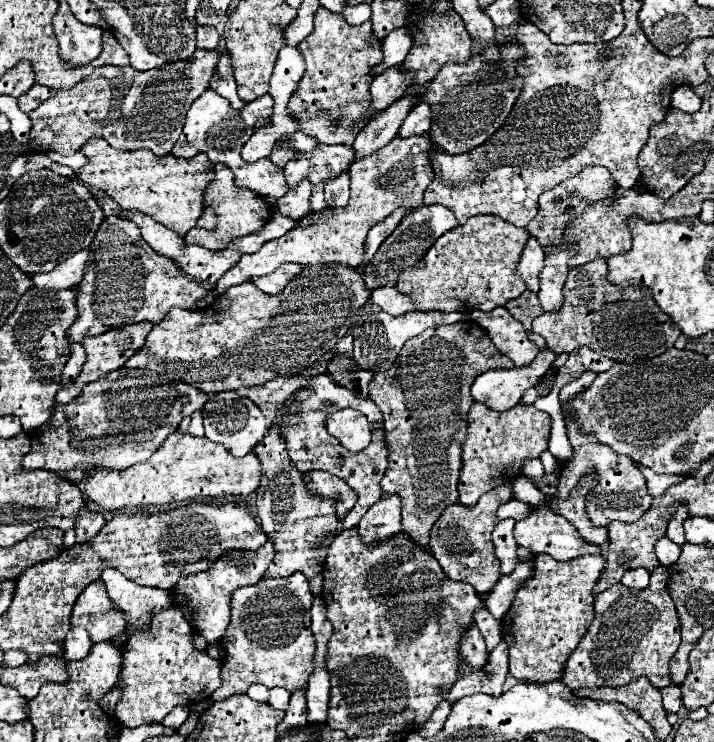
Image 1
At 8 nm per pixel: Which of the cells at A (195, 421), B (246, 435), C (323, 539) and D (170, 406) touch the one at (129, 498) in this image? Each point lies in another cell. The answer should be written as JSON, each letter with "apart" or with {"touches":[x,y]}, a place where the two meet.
{"A":{"touches":[190,433]},"B":{"touches":[226,447]},"C":{"touches":[261,469]},"D":{"touches":[140,461]}}

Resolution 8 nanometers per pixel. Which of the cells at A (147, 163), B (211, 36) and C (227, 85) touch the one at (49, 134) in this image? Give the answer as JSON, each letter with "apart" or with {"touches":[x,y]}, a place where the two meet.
{"A":{"touches":[123,149]},"B":{"touches":[207,50]},"C":{"touches":[210,79]}}

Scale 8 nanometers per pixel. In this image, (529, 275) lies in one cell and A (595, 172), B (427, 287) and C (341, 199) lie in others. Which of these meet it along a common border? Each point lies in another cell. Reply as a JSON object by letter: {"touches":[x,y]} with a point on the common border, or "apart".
{"A":{"touches":[538,241]},"B":{"touches":[517,264]},"C":"apart"}

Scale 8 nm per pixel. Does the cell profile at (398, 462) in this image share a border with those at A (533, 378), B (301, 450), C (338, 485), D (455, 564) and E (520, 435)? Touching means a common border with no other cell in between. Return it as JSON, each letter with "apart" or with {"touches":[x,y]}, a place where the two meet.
{"A":{"touches":[481,374]},"B":{"touches":[381,415]},"C":"apart","D":{"touches":[436,521]},"E":{"touches":[461,452]}}

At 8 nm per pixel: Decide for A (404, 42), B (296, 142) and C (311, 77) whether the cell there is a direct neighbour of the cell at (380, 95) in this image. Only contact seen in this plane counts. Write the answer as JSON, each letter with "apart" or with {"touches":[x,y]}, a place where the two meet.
{"A":{"touches":[387,68]},"B":"apart","C":{"touches":[370,96]}}

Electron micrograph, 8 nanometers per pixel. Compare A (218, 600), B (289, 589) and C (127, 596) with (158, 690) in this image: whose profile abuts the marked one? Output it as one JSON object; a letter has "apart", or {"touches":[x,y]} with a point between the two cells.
{"A":{"touches":[185,618]},"B":{"touches":[220,680]},"C":{"touches":[160,611]}}

